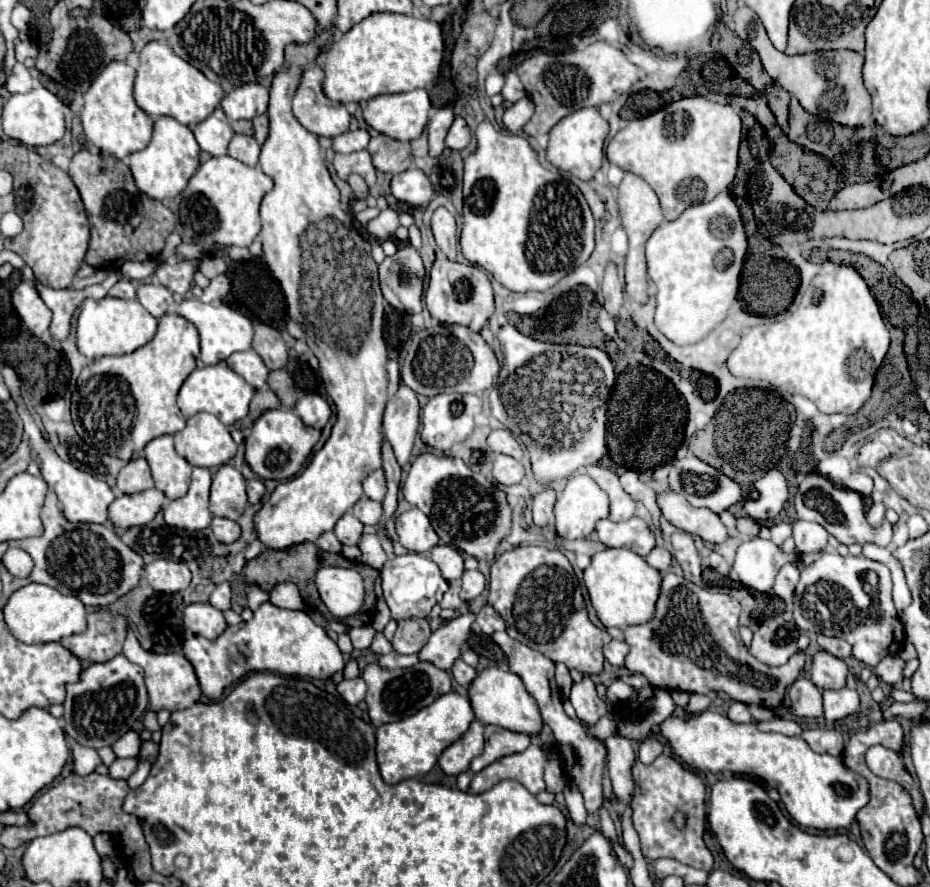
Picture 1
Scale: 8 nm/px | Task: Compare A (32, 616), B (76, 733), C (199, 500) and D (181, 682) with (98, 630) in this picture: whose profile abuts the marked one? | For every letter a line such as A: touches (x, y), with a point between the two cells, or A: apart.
A: touches (80, 632)
B: touches (104, 660)
C: apart
D: touches (124, 640)

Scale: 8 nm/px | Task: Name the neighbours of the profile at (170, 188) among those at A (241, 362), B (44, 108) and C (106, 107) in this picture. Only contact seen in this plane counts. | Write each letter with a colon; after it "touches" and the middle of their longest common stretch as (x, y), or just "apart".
A: apart
B: apart
C: touches (149, 141)

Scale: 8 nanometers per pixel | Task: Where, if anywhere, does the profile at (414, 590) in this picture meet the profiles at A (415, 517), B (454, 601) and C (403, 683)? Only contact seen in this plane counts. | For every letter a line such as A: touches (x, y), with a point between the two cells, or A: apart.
A: touches (414, 551)
B: touches (444, 594)
C: apart

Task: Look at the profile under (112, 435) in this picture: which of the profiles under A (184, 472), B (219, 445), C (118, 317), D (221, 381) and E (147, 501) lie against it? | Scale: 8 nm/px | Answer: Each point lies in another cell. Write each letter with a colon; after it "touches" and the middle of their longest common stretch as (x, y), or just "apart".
A: touches (154, 438)
B: touches (182, 428)
C: touches (130, 352)
D: touches (179, 391)
E: apart

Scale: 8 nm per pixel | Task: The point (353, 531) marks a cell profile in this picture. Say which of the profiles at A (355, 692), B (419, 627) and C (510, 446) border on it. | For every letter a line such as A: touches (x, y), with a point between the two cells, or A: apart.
A: apart
B: apart
C: apart

